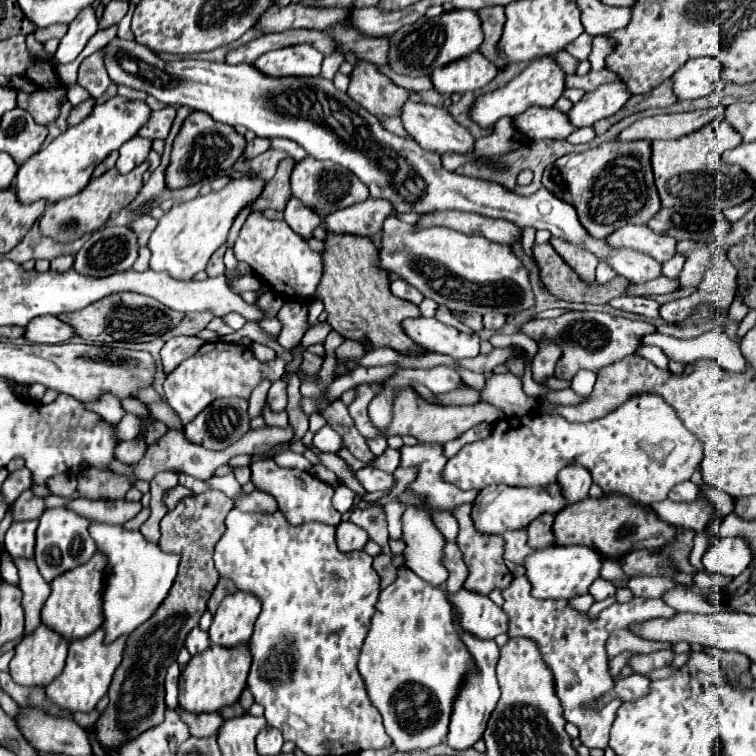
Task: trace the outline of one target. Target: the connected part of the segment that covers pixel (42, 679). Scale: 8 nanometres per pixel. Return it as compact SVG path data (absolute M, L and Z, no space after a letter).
M46 625L36 627L16 645L16 655L10 663L10 675L26 687L48 685L64 669L70 641Z

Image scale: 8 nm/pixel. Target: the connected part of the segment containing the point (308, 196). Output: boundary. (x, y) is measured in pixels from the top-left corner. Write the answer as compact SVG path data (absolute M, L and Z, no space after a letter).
M310 155L294 165L294 171L290 175L290 189L296 199L300 199L308 209L318 213L320 217L350 207L354 203L362 203L370 197L364 183L360 183L360 179L356 179L356 175L352 175L348 169L332 161L318 161Z

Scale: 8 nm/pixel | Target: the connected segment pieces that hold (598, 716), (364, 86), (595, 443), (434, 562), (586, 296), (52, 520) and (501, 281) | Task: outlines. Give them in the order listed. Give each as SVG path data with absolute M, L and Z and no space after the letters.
M514 577L512 583L502 591L504 611L510 617L510 637L526 637L536 643L542 653L542 661L548 665L554 677L554 693L558 695L564 719L574 723L580 729L580 741L588 749L606 749L608 747L608 731L612 727L612 719L616 717L622 701L612 699L600 711L586 709L588 703L598 701L604 693L608 693L614 685L612 675L608 673L608 655L604 651L604 643L612 631L618 627L628 627L632 623L642 623L656 617L672 617L676 611L668 607L662 599L632 599L628 603L614 603L600 613L596 621L590 621L586 613L574 611L566 599L534 599L530 595L530 587L524 577Z
M360 61L350 75L348 95L380 121L400 117L402 105L408 101L406 89L392 83L386 75L380 75L374 63L364 61Z
M642 393L634 395L626 403L622 403L612 413L598 419L598 423L568 423L566 419L560 419L558 415L526 415L524 419L502 419L496 423L492 435L484 441L476 441L470 445L464 445L444 467L444 479L448 479L452 485L460 489L484 489L494 483L502 485L520 485L520 487L542 487L556 481L556 475L560 469L564 469L570 463L584 465L594 483L602 487L604 493L622 493L632 497L634 501L642 505L652 505L658 501L664 501L668 491L688 481L694 469L702 461L702 447L700 441L676 419L676 413L672 407L664 403L660 395Z
M406 507L402 515L404 529L404 557L408 569L412 569L420 579L438 587L446 581L448 571L442 561L444 537L430 519L430 513L420 507Z
M534 243L532 253L534 253L534 259L536 259L538 267L540 267L540 279L542 279L542 283L544 283L546 289L548 289L554 297L558 297L558 299L572 301L572 303L606 305L610 299L628 295L626 289L628 289L630 281L624 279L624 277L614 277L610 283L604 283L604 285L600 285L600 283L596 283L596 281L594 281L594 283L584 283L584 281L572 271L572 267L568 267L568 265L564 263L564 259L554 251L554 247L552 247L550 243L542 243L542 245L536 245L536 243Z
M58 507L58 509L46 509L40 517L40 525L36 531L36 565L40 569L40 575L50 583L54 577L86 563L96 553L96 543L88 533L90 521L82 515L76 515L70 509Z
M394 215L384 221L380 265L412 283L424 297L456 311L486 315L488 311L512 317L534 307L528 269L510 245L500 245L478 235L464 235L446 227L414 229Z

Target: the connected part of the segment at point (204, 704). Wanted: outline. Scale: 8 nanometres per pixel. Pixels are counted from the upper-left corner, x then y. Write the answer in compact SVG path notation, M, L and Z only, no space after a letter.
M248 643L230 649L210 645L208 651L194 655L188 661L188 665L182 669L180 707L190 713L212 713L218 711L220 707L236 703L240 699L240 693L246 689L250 663L252 663L252 655Z

